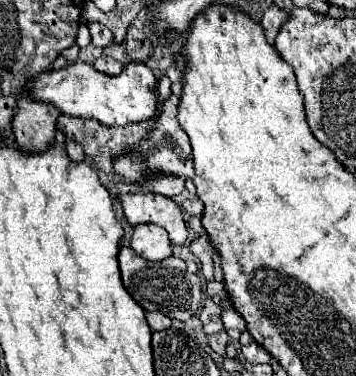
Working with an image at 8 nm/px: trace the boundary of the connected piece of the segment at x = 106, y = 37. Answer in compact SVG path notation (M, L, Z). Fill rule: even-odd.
M90 22L88 28L90 28L90 34L92 34L92 44L94 44L94 46L100 46L100 48L110 46L110 42L112 42L112 32L110 32L106 26L102 26L100 22Z

